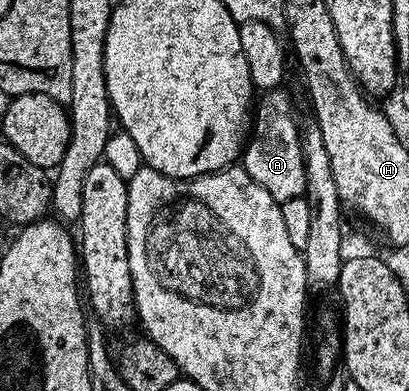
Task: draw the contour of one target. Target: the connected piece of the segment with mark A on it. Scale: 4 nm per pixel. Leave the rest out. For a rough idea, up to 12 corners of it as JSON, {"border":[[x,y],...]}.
{"border":[[285,89],[256,100],[243,166],[278,203],[305,194]]}

